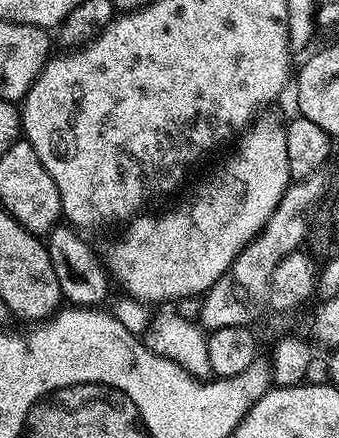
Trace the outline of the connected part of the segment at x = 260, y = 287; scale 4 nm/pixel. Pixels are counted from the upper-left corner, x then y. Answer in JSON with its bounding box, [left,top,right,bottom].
[198,178,320,330]

